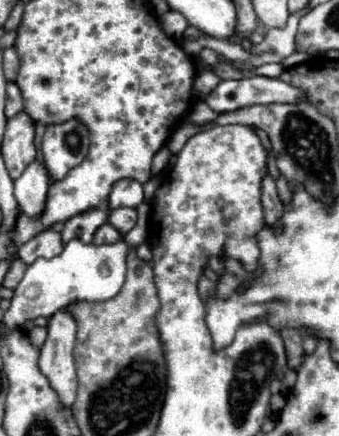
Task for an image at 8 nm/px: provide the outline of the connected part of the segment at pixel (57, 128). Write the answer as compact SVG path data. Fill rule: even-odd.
M72 118L62 124L48 124L40 144L42 160L46 170L50 170L48 174L54 180L62 180L74 166L82 164L88 154L88 146L90 132L80 120Z

